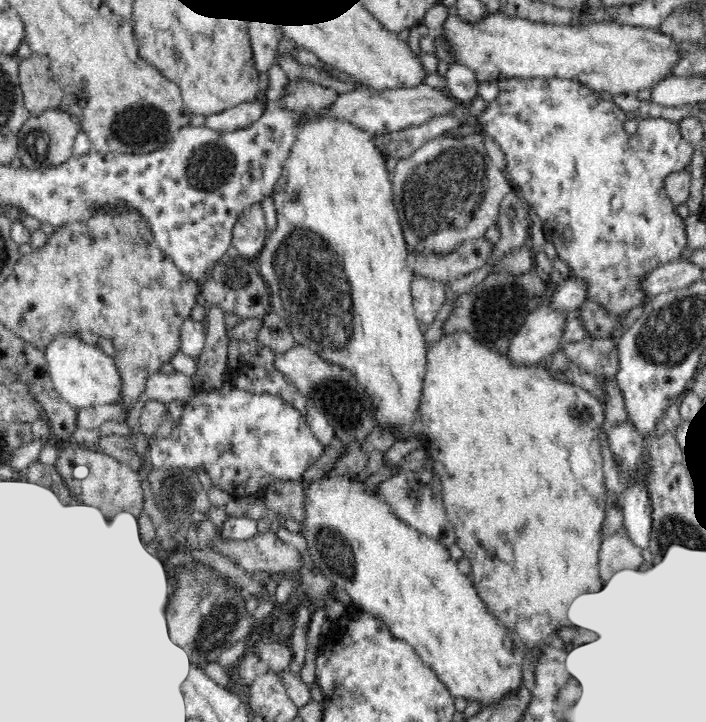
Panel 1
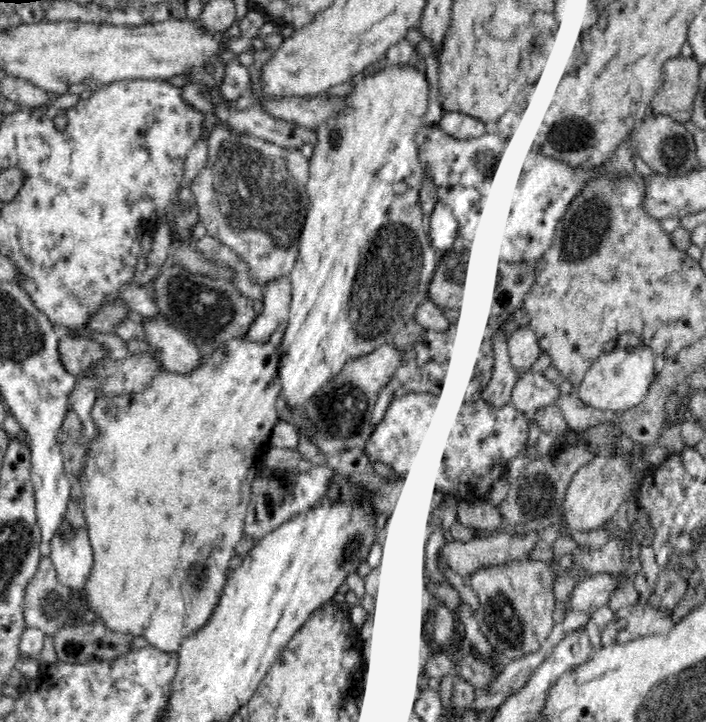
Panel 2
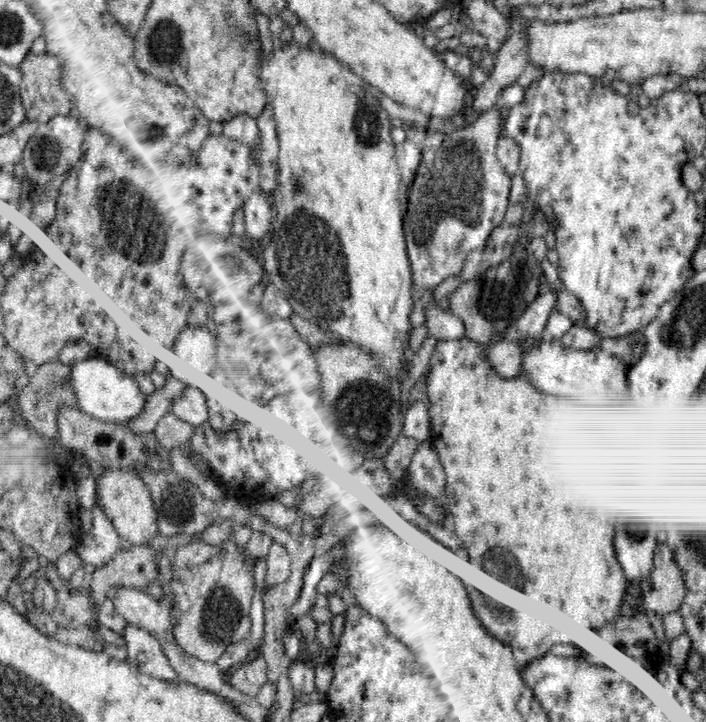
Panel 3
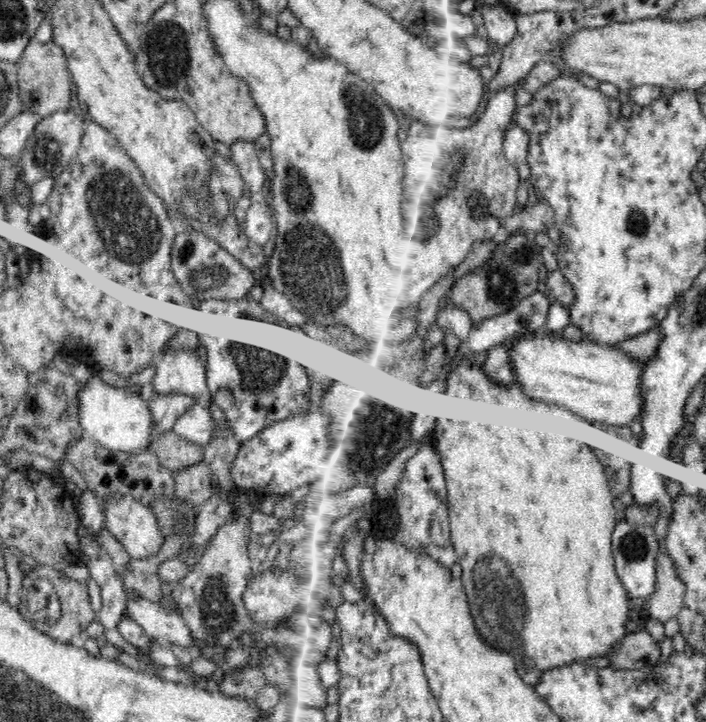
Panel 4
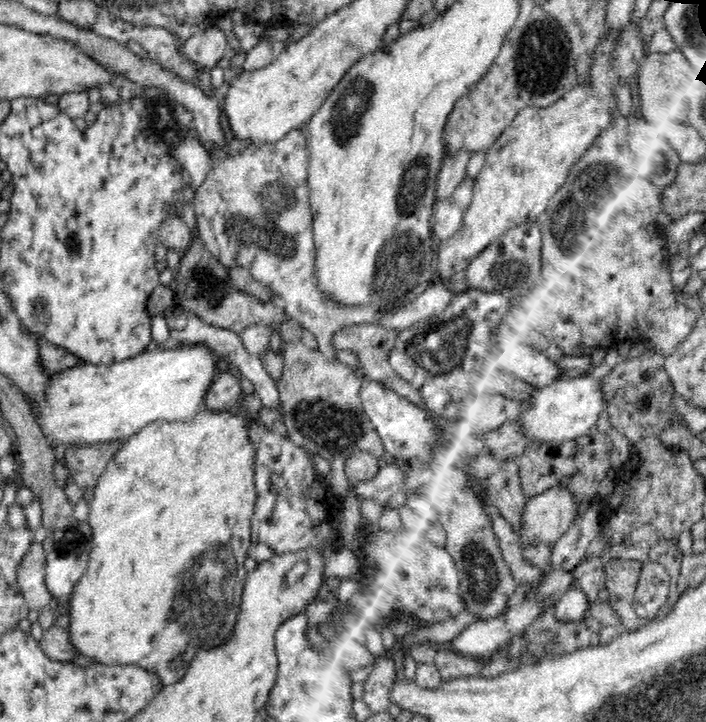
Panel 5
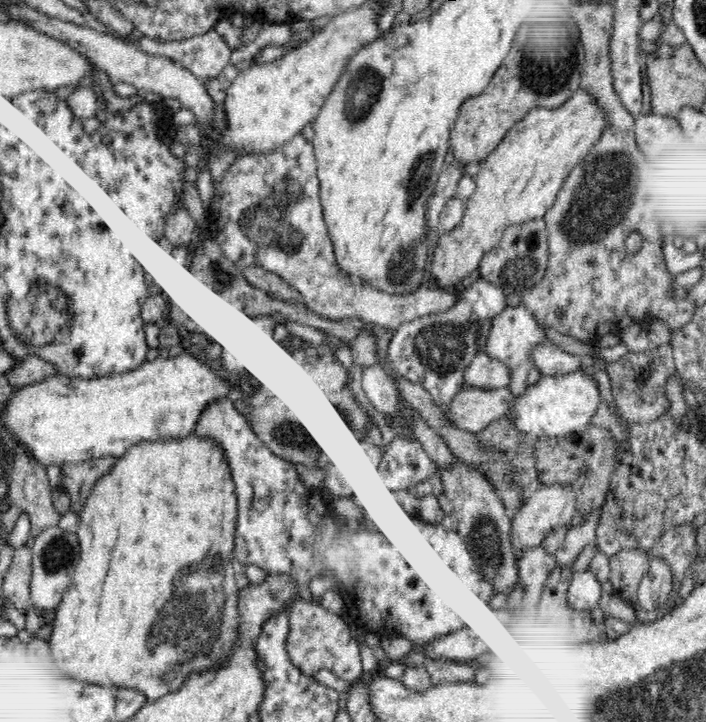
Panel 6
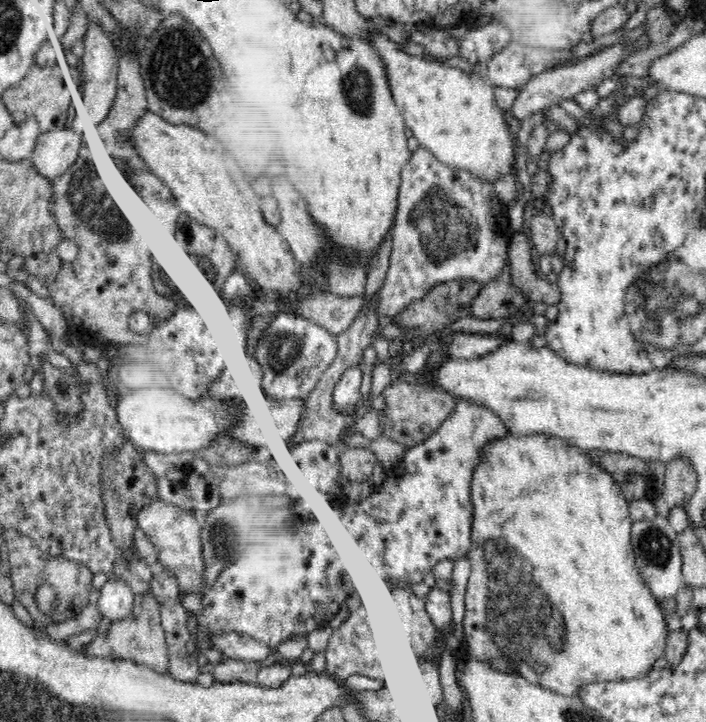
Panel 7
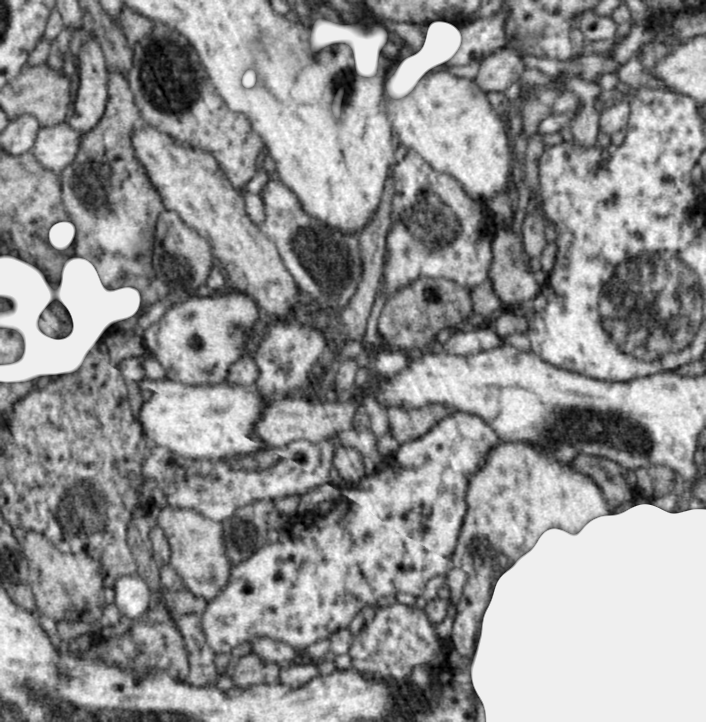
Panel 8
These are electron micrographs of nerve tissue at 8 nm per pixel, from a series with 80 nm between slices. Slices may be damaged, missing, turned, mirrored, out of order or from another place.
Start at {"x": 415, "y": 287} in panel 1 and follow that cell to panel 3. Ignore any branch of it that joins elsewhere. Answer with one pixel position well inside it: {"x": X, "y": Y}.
{"x": 442, "y": 325}

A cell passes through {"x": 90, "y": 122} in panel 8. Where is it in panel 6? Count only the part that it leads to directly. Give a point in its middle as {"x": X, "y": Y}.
{"x": 625, "y": 68}

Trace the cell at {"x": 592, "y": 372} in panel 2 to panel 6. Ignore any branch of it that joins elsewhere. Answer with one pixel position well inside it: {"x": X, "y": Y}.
{"x": 556, "y": 406}

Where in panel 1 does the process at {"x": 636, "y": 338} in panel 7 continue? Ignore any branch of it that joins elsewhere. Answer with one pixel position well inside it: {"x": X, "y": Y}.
{"x": 602, "y": 198}

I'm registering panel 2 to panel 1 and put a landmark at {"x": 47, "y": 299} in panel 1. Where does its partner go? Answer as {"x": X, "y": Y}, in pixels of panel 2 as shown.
{"x": 663, "y": 300}

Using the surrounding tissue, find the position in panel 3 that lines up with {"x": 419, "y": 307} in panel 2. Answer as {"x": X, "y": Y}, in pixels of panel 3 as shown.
{"x": 277, "y": 299}

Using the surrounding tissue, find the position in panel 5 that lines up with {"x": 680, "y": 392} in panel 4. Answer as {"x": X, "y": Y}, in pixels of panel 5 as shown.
{"x": 31, "y": 401}

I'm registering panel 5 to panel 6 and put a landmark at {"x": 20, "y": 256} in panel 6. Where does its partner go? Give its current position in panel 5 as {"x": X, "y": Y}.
{"x": 27, "y": 248}

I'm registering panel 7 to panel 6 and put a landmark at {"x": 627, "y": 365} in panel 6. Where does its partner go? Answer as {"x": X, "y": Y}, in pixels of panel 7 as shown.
{"x": 76, "y": 376}

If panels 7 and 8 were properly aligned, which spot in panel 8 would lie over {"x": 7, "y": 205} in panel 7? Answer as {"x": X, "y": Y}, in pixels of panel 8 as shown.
{"x": 8, "y": 197}

